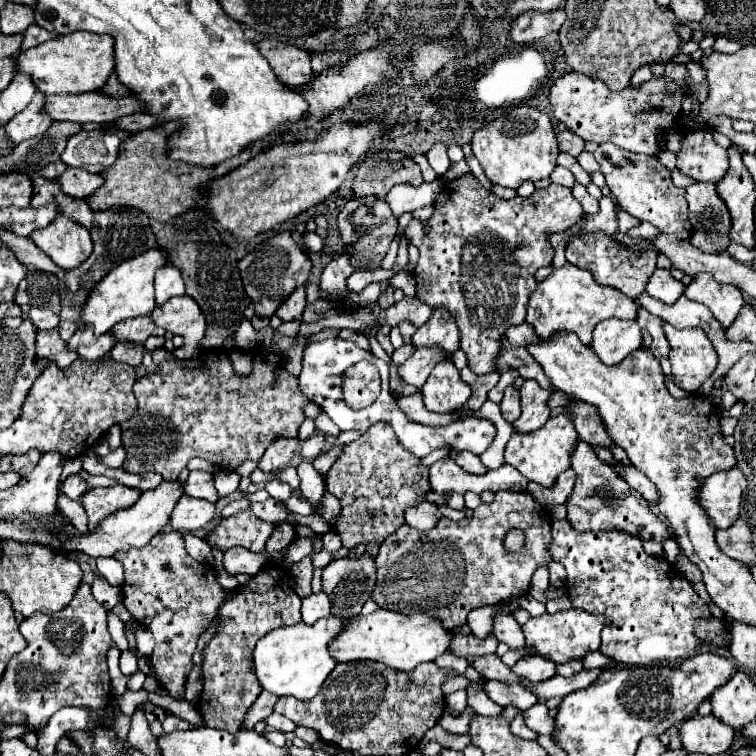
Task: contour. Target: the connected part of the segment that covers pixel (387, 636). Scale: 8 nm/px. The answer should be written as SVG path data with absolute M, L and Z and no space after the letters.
M376 609L372 615L358 615L342 623L342 631L330 641L330 655L336 661L380 661L398 671L412 671L418 663L434 661L450 645L450 633L426 615L402 615L388 609Z

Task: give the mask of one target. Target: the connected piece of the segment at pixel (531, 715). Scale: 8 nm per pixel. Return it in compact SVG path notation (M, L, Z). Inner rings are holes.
M536 703L534 707L522 711L522 715L524 715L524 723L526 723L530 729L538 731L540 735L552 735L554 723L552 723L552 719L548 717L548 707L546 707L544 703Z

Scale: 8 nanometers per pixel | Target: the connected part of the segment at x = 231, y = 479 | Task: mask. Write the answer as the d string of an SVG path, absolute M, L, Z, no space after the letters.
M220 469L220 471L214 475L214 481L216 481L218 497L228 497L230 493L234 493L234 491L238 489L240 477L238 477L234 471L224 471L224 469Z

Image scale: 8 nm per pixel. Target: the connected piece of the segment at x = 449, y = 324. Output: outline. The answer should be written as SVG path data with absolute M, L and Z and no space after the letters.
M436 307L432 311L432 317L412 335L412 343L416 347L440 345L446 353L454 353L460 347L460 331L454 315L450 315L446 307Z

